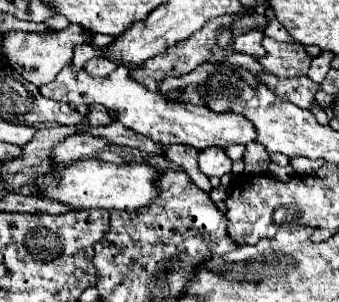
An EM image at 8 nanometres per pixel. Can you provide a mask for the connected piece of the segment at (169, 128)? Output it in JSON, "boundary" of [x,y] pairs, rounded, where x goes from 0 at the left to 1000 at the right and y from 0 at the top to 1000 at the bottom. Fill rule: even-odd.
{"boundary":[[[209,212],[192,219],[156,278],[121,291],[127,318],[180,338],[215,338],[221,351],[263,351],[263,344],[304,344],[339,371],[345,397],[363,404],[375,424],[481,477],[563,477],[587,497],[617,483],[676,483],[676,477],[735,477],[752,470],[758,437],[752,417],[711,391],[693,371],[628,371],[611,351],[575,344],[522,344],[493,338],[469,305],[434,305],[422,278],[381,258],[375,225],[345,225],[322,258],[274,258],[251,232],[215,238]]]}

